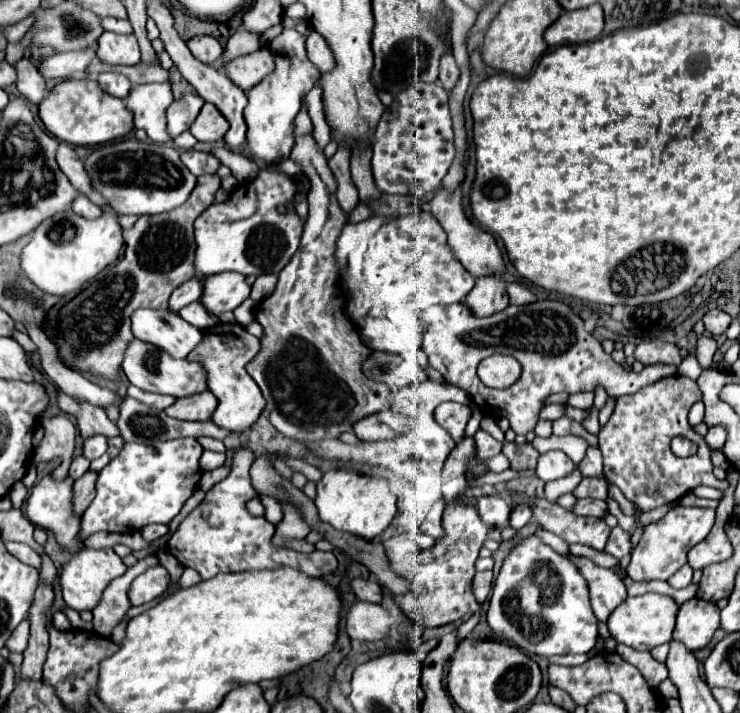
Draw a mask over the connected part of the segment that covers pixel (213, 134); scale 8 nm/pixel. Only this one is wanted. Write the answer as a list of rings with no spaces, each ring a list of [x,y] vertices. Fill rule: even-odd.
[[[204,103],[200,115],[196,117],[196,121],[190,127],[190,133],[198,139],[198,141],[206,141],[206,143],[216,143],[224,139],[224,133],[228,131],[228,121],[226,117],[212,105],[212,103]]]

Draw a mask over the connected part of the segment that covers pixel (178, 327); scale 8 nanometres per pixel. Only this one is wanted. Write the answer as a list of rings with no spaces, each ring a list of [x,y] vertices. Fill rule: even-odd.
[[[138,309],[132,315],[136,339],[164,349],[174,359],[186,359],[202,341],[202,331],[170,309]]]

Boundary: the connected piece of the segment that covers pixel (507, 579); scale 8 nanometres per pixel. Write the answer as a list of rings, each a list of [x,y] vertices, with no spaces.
[[[536,535],[520,541],[506,557],[490,595],[488,625],[510,645],[540,657],[590,653],[596,647],[598,629],[590,607],[586,581],[570,561],[544,545]]]

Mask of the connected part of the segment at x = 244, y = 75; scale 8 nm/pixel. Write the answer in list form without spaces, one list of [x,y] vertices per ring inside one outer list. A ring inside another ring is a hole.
[[[260,47],[250,55],[240,55],[226,65],[226,75],[230,81],[244,91],[260,83],[266,75],[270,75],[270,71],[274,71],[274,59],[268,47]]]

